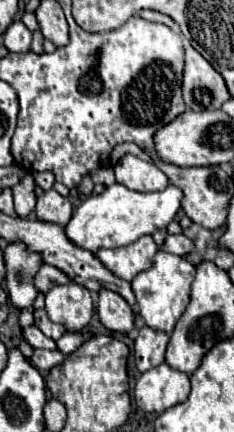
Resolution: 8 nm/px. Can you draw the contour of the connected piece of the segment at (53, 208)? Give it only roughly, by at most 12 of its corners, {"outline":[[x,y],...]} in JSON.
{"outline":[[49,189],[37,197],[39,221],[67,225],[73,205]]}

